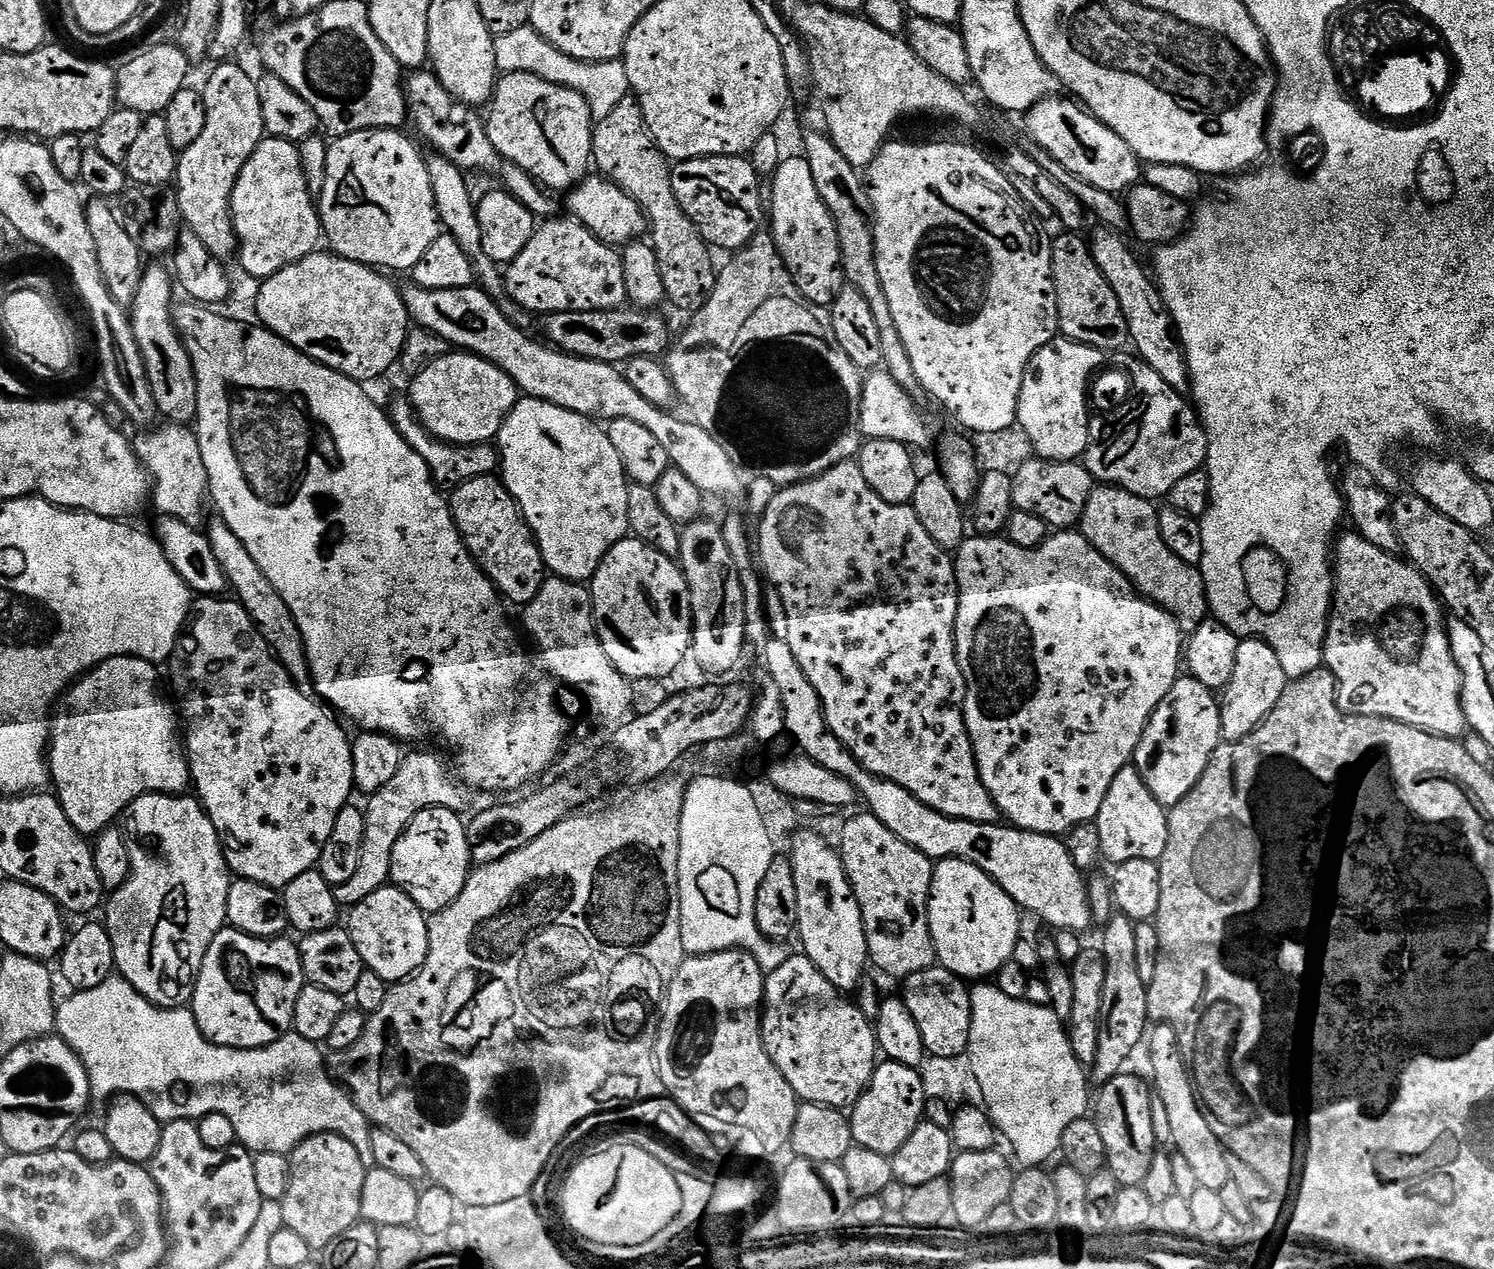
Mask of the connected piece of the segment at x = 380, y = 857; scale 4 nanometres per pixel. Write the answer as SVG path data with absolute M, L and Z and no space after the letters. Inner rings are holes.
M409 751L405 755L402 766L398 766L398 774L394 774L394 778L390 778L390 782L386 782L382 790L367 797L368 804L366 803L364 808L364 862L358 866L350 882L335 885L338 903L342 906L357 904L362 902L362 898L370 898L374 890L389 883L390 858L394 854L394 842L398 842L406 826L410 826L410 822L419 812L427 808L463 809L465 789L457 783L454 776L453 780L447 766L434 753Z

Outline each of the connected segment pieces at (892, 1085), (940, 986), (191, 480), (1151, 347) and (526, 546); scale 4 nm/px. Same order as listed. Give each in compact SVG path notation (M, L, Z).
M893 1060L881 1061L868 1083L868 1088L850 1110L853 1143L872 1152L893 1157L923 1121L926 1092L919 1069L902 1066Z
M933 966L903 981L902 998L910 1010L918 1030L922 1030L922 1042L928 1056L954 1058L967 1053L972 1021L972 994L969 985L961 977Z
M168 422L145 431L141 436L143 437L140 442L138 440L136 444L136 456L154 483L152 506L155 506L163 517L197 527L209 491L206 466L195 431L191 427Z
M1103 226L1090 236L1090 247L1094 254L1094 262L1098 262L1098 270L1110 282L1110 290L1118 297L1118 306L1122 306L1122 314L1126 318L1128 339L1135 355L1145 360L1171 386L1175 392L1184 394L1189 391L1190 377L1188 364L1184 360L1184 350L1180 346L1180 337L1174 331L1172 315L1164 306L1157 281L1140 265L1140 260L1128 249L1119 231Z
M491 475L470 478L470 482L462 482L457 488L451 489L450 507L456 528L460 531L461 538L464 539L466 550L476 559L477 566L491 578L496 591L509 605L510 603L517 604L517 606L529 604L538 594L540 587L544 585L546 579L544 559L535 534L524 520L524 515L520 513L516 500L506 490L503 479Z

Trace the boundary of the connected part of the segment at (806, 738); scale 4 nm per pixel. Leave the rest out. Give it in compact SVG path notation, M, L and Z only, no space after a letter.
M770 641L764 650L764 662L768 676L775 689L774 695L784 711L784 727L787 735L792 735L799 751L809 756L818 766L846 778L854 786L857 797L867 811L890 834L898 834L906 846L914 846L926 854L933 862L961 860L978 866L996 885L1006 890L1006 894L1025 913L1033 912L1040 920L1045 920L1052 930L1063 930L1084 934L1094 924L1091 903L1088 900L1086 876L1074 864L1065 841L1058 836L1047 836L1037 832L1027 832L1013 828L1004 822L983 824L950 818L930 806L926 806L910 790L898 786L881 776L866 770L859 760L846 750L843 742L830 730L824 717L824 707L818 698L818 690L810 686L809 680L798 666L787 641Z

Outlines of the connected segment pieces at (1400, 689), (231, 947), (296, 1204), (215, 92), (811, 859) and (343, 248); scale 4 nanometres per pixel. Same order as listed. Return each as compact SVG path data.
M1359 534L1351 535L1344 537L1341 535L1334 544L1334 595L1332 597L1332 610L1328 617L1328 633L1324 639L1323 667L1327 668L1336 680L1340 708L1354 716L1373 716L1383 720L1402 722L1406 726L1414 726L1418 730L1429 732L1435 736L1463 737L1462 734L1466 732L1466 725L1464 723L1464 711L1462 710L1462 698L1460 697L1462 694L1462 678L1458 664L1454 662L1454 654L1450 650L1446 616L1442 611L1442 604L1437 593L1421 572L1412 567L1407 559L1378 550L1378 546L1366 542L1363 536Z
M225 926L206 950L190 1011L205 1038L218 1046L265 1048L293 1031L294 1010L305 987L300 950L293 941L263 940Z
M329 1132L312 1135L300 1143L290 1159L290 1188L281 1200L284 1227L301 1235L311 1251L329 1249L361 1219L362 1187L367 1169L362 1166L358 1150L346 1138Z
M220 62L208 76L208 81L202 85L204 101L206 102L206 127L203 128L198 142L185 152L179 153L174 167L174 191L180 207L183 223L206 245L206 250L214 254L222 262L235 257L238 252L236 231L232 225L232 191L236 179L240 177L242 166L254 154L254 150L265 139L264 119L262 118L262 102L258 102L258 86L254 76L244 68L239 68L236 62Z
M797 831L791 837L791 844L790 859L794 866L794 886L798 886L798 922L800 923L798 940L804 943L803 955L808 956L810 962L818 966L818 970L822 970L822 974L835 988L839 988L845 994L852 994L864 976L864 967L869 967L870 957L866 930L862 922L862 910L848 881L844 861L833 845L831 848L822 837L815 836L812 832Z
M371 128L337 136L327 145L326 182L318 199L318 211L323 235L327 243L328 240L332 243L330 248L335 255L377 270L393 268L396 272L407 273L442 234L425 153L416 149L417 141L411 135L404 134L394 128Z

